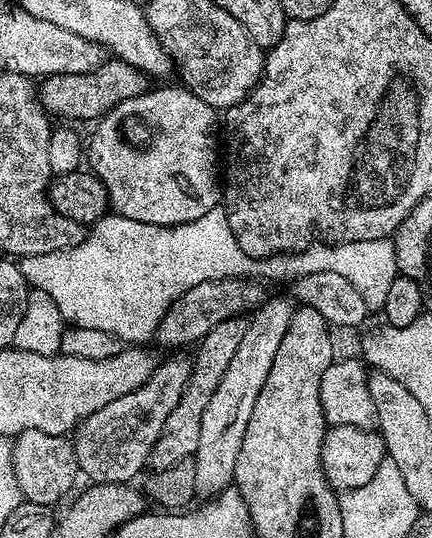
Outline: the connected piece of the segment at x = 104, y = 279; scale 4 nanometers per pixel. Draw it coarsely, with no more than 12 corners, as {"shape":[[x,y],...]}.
{"shape":[[225,210],[175,227],[108,213],[23,255],[67,324],[130,345],[192,285],[331,271],[381,309],[390,239],[251,259]]}

